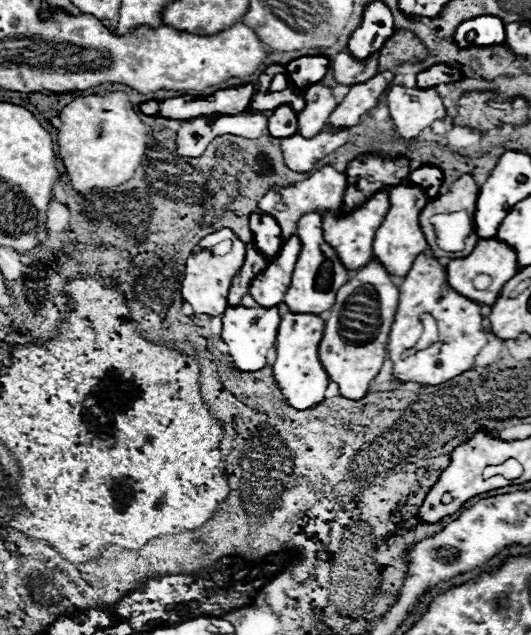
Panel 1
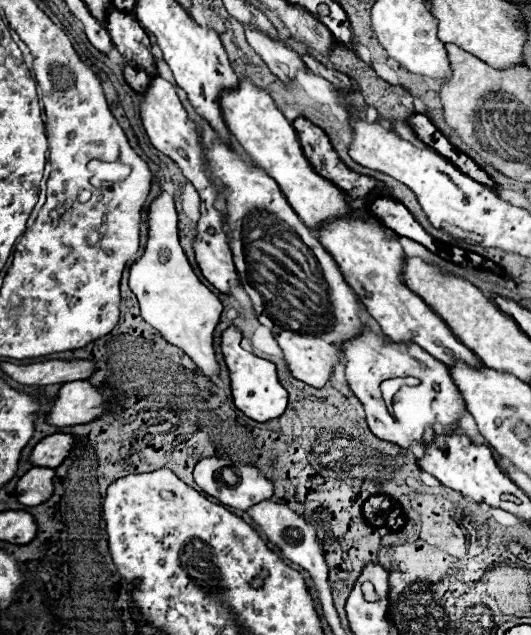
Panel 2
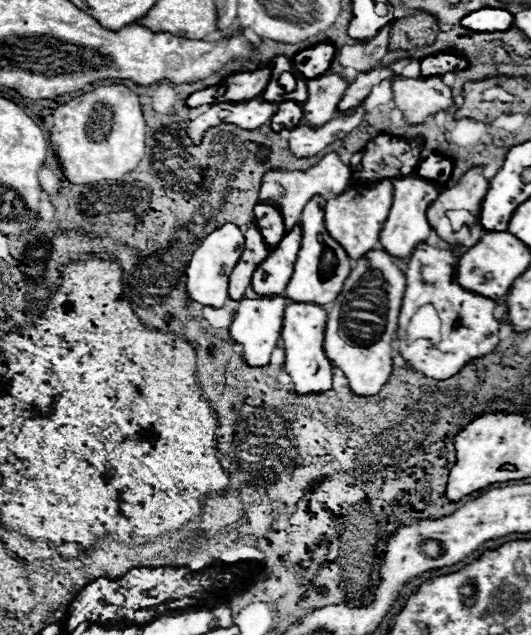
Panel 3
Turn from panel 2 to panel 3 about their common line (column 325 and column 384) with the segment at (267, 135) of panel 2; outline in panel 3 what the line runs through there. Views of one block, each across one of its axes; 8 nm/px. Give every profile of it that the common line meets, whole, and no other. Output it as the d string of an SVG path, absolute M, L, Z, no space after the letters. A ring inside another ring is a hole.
M382 178L366 186L348 184L348 188L340 196L328 198L326 210L324 210L324 222L332 238L336 238L336 242L344 246L348 256L352 260L358 260L366 252L378 246L378 238L380 238L384 220L388 218L390 204L392 204L392 180L390 178Z

